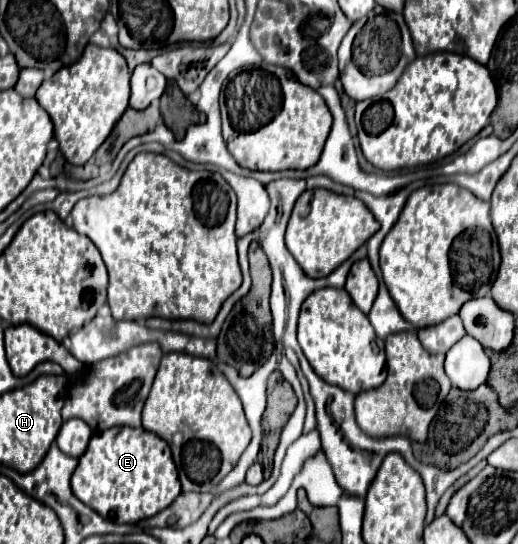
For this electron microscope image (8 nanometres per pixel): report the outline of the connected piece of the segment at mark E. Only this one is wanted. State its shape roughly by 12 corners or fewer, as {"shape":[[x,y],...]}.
{"shape":[[144,428],[92,436],[72,492],[106,520],[168,508],[180,480]]}

